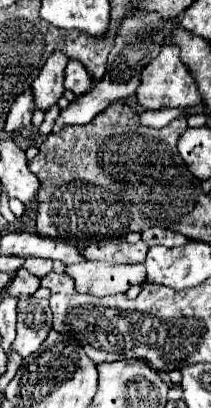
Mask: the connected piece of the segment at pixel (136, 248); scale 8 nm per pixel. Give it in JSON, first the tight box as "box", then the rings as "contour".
{"box":[80,238,148,264],"contour":[[[107,238],[104,242],[91,242],[80,252],[86,260],[102,260],[110,264],[134,264],[144,262],[148,246],[140,240],[136,244],[126,242],[124,238]]]}

